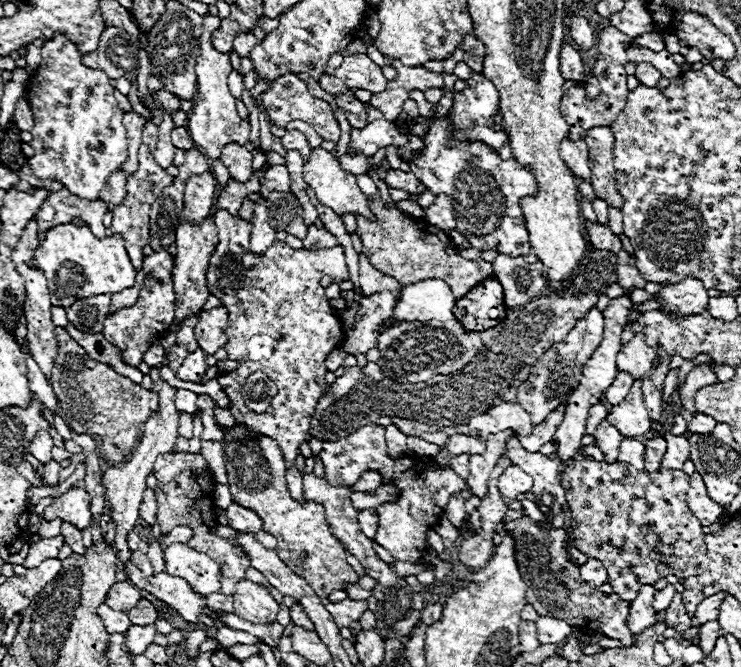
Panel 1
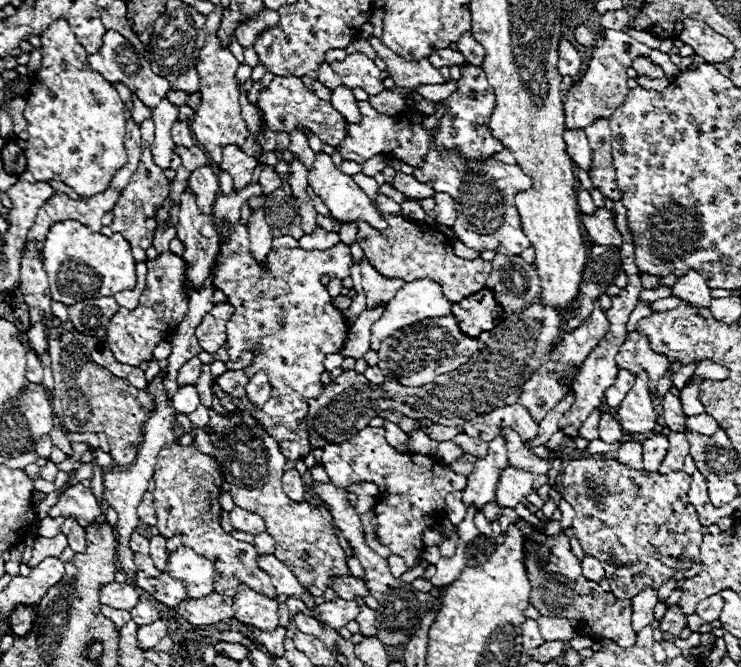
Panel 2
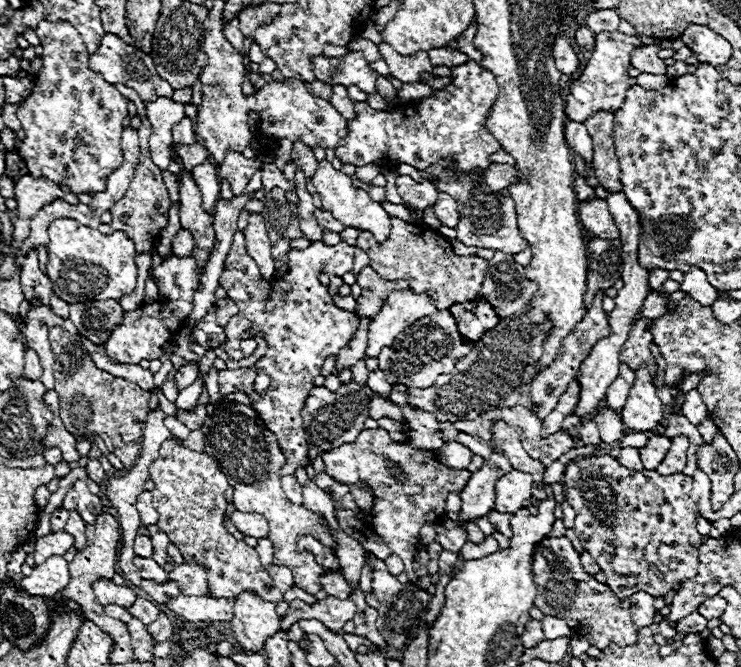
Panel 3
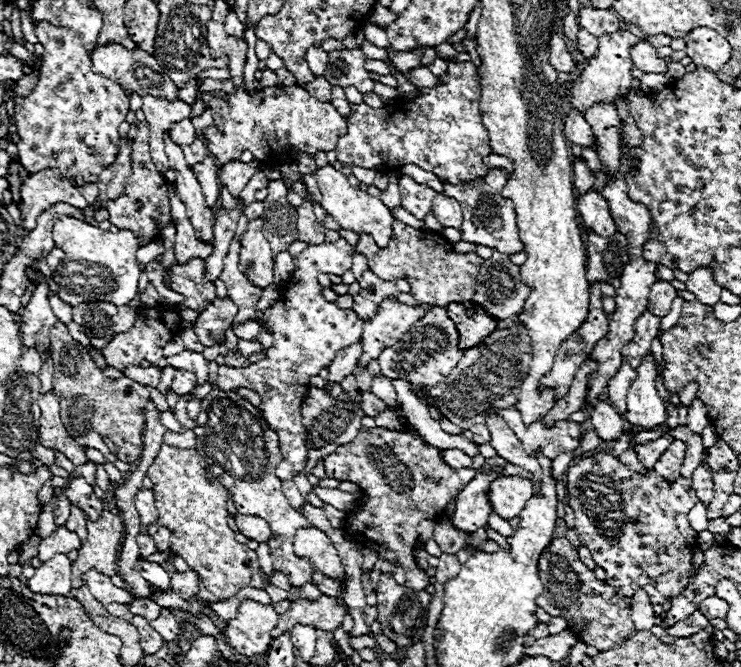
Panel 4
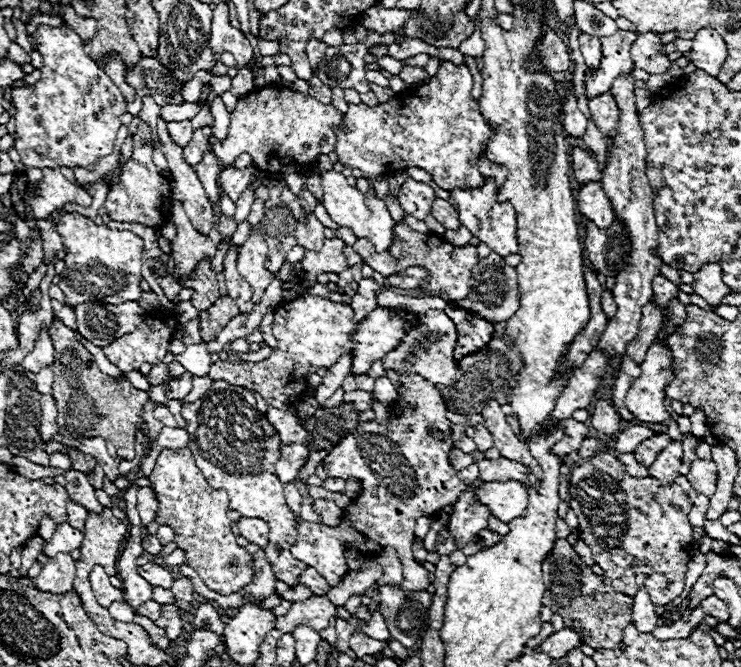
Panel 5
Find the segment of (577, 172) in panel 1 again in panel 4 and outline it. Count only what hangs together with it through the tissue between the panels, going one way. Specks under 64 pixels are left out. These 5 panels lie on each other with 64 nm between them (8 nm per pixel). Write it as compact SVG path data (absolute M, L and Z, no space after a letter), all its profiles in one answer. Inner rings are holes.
M570 108L564 120L564 134L570 142L580 144L580 146L592 146L592 132L586 122L586 118L576 110Z

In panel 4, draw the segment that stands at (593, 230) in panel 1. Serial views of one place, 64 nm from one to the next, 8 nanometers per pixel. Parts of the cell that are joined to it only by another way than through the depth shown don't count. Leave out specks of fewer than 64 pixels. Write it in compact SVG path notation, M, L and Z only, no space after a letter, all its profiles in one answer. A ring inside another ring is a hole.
M590 188L586 194L578 196L578 212L584 218L586 226L596 230L596 234L612 236L616 232L616 224L610 214L608 200L594 188Z

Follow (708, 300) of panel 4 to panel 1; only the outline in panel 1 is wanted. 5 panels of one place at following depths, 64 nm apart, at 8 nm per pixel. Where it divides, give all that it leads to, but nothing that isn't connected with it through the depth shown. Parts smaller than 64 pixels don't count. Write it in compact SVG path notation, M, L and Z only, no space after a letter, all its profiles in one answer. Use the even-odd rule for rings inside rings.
M688 276L678 284L670 284L658 292L658 300L664 304L662 310L666 312L680 312L680 314L696 314L708 306L708 290L704 288L702 280Z

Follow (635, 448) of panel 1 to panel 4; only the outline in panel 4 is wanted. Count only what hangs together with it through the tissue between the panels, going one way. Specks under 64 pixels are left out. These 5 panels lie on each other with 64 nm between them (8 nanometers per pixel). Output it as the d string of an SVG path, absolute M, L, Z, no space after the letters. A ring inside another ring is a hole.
M626 450L626 452L622 452L618 458L620 458L620 462L622 462L628 470L632 470L632 472L640 472L640 474L648 472L648 470L640 464L640 460L638 460L638 456L636 456L634 450Z

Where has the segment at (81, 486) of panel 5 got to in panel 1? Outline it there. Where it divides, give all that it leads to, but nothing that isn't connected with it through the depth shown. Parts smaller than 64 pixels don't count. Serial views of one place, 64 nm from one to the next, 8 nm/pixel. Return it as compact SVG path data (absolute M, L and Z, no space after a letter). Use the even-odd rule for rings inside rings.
M72 488L72 490L64 492L60 498L56 498L56 502L52 506L46 508L44 518L46 520L62 518L64 522L72 522L74 526L84 530L92 520L88 492L82 488Z

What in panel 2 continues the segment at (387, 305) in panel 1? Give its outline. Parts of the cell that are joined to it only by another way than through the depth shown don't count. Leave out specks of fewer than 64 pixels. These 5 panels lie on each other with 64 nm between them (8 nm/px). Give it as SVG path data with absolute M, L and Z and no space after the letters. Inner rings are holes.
M380 306L376 310L362 310L362 314L352 324L352 330L348 334L348 342L344 344L344 350L340 354L344 358L362 358L370 350L370 328L372 324L384 314L386 306Z

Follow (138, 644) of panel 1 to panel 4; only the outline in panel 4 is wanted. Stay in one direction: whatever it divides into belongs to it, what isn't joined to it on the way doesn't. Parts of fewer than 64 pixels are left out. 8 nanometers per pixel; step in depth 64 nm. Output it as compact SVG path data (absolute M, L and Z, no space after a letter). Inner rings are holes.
M168 608L160 610L160 616L156 620L152 620L152 628L158 630L166 642L174 640L180 634L180 626Z

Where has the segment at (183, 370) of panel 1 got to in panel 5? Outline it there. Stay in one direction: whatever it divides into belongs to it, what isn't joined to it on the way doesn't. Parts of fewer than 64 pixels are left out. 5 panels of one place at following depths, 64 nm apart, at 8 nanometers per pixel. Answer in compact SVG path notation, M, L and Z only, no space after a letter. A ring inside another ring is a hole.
M184 372L182 376L178 376L166 384L166 398L168 400L184 400L190 390L192 390L192 374Z

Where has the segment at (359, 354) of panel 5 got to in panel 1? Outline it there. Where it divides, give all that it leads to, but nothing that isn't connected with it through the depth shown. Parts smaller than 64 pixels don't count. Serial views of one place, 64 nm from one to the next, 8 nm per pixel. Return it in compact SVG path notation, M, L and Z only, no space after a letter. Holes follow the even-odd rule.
M420 280L410 286L402 286L400 298L394 306L394 314L388 322L382 324L380 334L392 328L396 322L414 322L414 320L452 320L456 298L442 280Z

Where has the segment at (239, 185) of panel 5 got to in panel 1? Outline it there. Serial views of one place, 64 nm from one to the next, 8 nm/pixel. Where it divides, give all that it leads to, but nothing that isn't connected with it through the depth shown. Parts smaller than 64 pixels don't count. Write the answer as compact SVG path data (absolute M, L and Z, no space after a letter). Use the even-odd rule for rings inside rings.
M228 144L224 150L222 150L222 156L220 156L222 164L230 170L230 176L236 180L236 182L248 182L252 178L252 152L248 152L244 146L240 144Z

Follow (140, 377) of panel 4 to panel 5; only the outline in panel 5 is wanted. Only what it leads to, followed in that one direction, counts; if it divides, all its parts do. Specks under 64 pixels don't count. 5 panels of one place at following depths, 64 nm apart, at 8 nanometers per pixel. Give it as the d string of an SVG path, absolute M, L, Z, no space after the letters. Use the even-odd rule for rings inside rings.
M160 362L160 364L154 364L154 366L152 366L152 372L150 372L150 376L148 376L148 382L150 382L152 386L160 386L160 384L166 384L166 382L170 382L170 380L172 380L172 378L170 378L168 364Z

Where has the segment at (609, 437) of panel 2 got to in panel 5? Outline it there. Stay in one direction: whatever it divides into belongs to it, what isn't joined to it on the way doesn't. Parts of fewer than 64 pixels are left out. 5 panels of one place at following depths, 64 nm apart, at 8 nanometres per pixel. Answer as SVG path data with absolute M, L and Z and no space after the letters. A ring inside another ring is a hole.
M596 400L592 406L592 428L604 434L614 434L620 430L620 416L608 400Z

